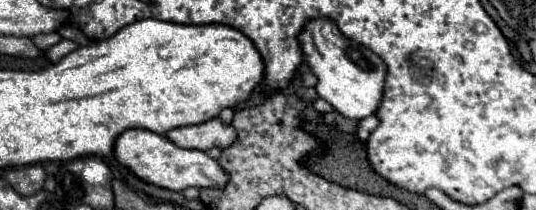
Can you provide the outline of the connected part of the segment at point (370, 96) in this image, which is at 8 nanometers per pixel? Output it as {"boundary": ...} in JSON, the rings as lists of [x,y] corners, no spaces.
{"boundary":[[[323,18],[311,20],[299,36],[303,54],[305,54],[305,64],[319,78],[319,82],[315,86],[317,94],[323,100],[327,100],[345,118],[363,120],[363,118],[375,114],[383,100],[387,66],[375,52],[371,52],[369,48],[365,48],[353,40],[347,40],[345,36],[343,36],[343,46],[329,42],[323,36],[323,24],[325,24]]]}

